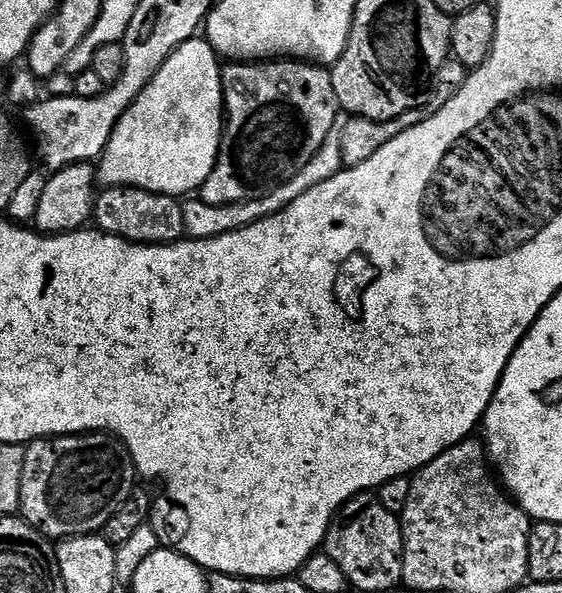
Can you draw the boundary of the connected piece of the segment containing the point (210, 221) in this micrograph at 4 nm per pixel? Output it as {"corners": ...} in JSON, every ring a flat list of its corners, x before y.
{"corners":[[334,124,332,130,328,134,328,138,324,138,324,146,320,146,320,150,316,150,312,162,308,162,308,166,304,166,304,170,300,170,300,174,296,174,296,178,284,182,284,186,272,190,266,196,262,196,258,200,245,200,239,204,212,206,208,202,201,200,201,198,187,199,185,203,182,204,184,226,186,227,185,235,191,240,216,238,220,234,238,232,241,228,248,226,252,222,263,220,272,214,276,214,280,210,284,210,289,204,296,202,296,198,300,198,300,194,312,190,312,186,324,182,328,178,335,176,336,173,342,171,344,167,342,155,340,154,342,135,344,135,342,124]]}

